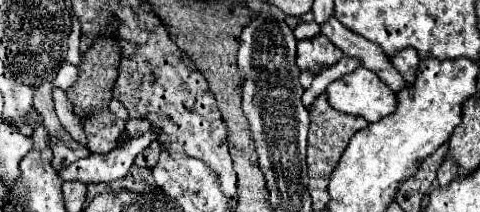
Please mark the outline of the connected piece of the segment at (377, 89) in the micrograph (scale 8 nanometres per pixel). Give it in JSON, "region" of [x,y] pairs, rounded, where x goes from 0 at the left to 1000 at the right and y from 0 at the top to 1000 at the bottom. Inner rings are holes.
{"region":[[[744,321],[690,387],[681,453],[698,519],[756,547],[765,575],[785,575],[827,509],[827,443],[765,321]]]}

